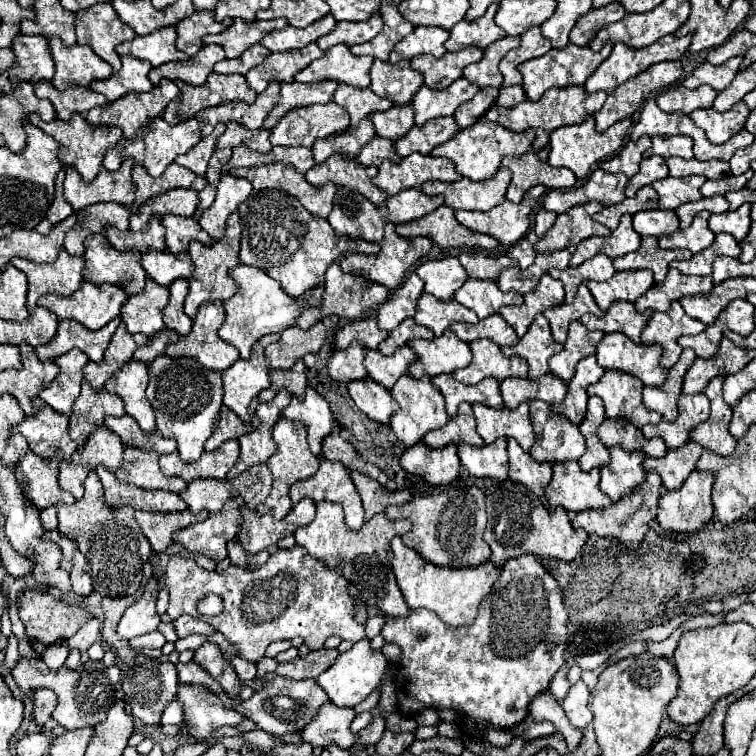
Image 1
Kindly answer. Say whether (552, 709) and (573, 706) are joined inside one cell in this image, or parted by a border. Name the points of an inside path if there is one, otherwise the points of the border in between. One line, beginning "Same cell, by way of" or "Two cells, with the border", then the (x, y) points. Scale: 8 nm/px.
Two cells, with the border (561, 701), (562, 708), (564, 709), (564, 712), (566, 713), (568, 720), (570, 720), (570, 722), (576, 728), (582, 729)

